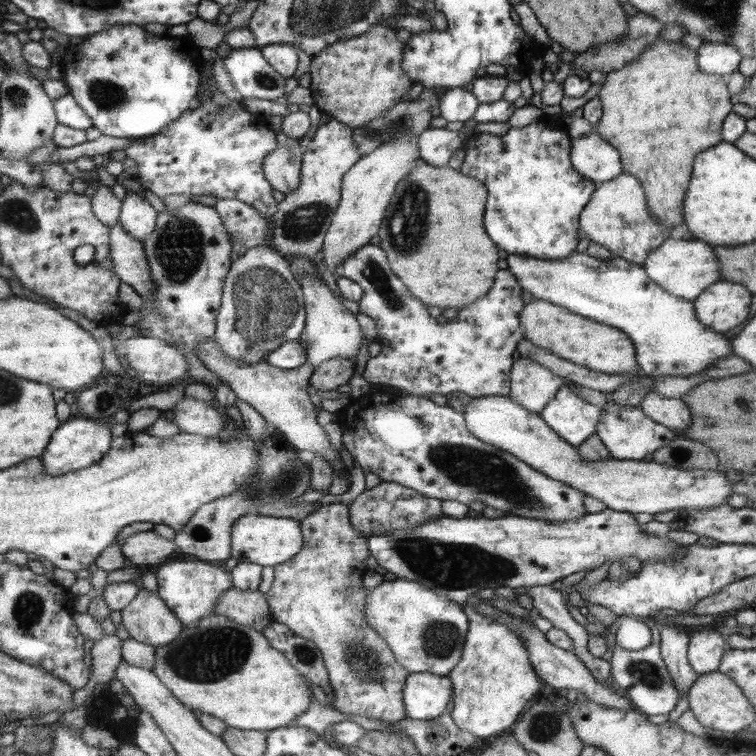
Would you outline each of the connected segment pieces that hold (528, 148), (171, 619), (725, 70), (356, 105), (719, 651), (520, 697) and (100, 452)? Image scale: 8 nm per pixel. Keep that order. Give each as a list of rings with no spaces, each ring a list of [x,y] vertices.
[[[540,120],[528,124],[525,128],[510,128],[502,136],[490,133],[475,133],[464,142],[465,156],[459,170],[466,170],[466,175],[470,175],[470,177],[474,177],[482,183],[486,182],[486,186],[490,186],[490,206],[486,206],[486,230],[490,230],[490,238],[494,238],[494,242],[498,242],[498,246],[502,246],[502,250],[506,250],[508,254],[522,254],[522,256],[545,259],[546,261],[573,256],[576,244],[578,244],[578,238],[576,238],[576,232],[579,232],[578,216],[581,216],[582,210],[585,210],[585,206],[589,204],[588,200],[592,200],[594,184],[573,166],[572,148],[572,138],[564,132],[563,127],[557,130],[557,128],[552,128],[552,122],[542,122]]]
[[[143,586],[137,598],[120,614],[130,637],[153,647],[174,642],[183,627],[158,593],[148,591]]]
[[[705,43],[697,50],[698,67],[708,74],[731,75],[740,70],[744,60],[741,53],[730,44]]]
[[[389,25],[375,26],[361,37],[328,46],[311,58],[309,89],[313,104],[322,114],[344,123],[350,129],[363,128],[366,122],[372,122],[384,115],[386,109],[400,103],[402,96],[406,96],[414,85],[401,68],[404,51],[405,44],[398,40]]]
[[[704,628],[694,632],[689,638],[688,662],[699,675],[716,672],[720,670],[726,646],[728,644],[720,631]]]
[[[466,606],[466,614],[470,614],[470,621],[464,652],[456,668],[447,676],[454,690],[454,708],[449,714],[458,728],[485,741],[490,734],[506,732],[516,724],[526,702],[540,688],[540,682],[534,674],[526,644],[510,626],[492,622],[472,606]]]
[[[69,418],[64,421],[60,429],[53,434],[49,446],[46,446],[46,451],[41,458],[45,464],[45,470],[51,476],[61,476],[68,472],[82,470],[88,466],[94,465],[109,452],[113,444],[112,429],[108,426],[107,420],[99,421],[92,418]]]

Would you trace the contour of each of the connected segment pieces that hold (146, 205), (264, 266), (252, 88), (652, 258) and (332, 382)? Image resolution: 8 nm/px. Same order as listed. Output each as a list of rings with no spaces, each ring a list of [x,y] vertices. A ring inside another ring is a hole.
[[[137,193],[126,194],[121,200],[119,223],[136,239],[144,239],[154,231],[158,212],[144,195]]]
[[[266,241],[234,259],[225,282],[226,298],[221,298],[222,310],[218,309],[218,334],[214,340],[228,358],[242,364],[258,364],[286,341],[298,341],[308,319],[304,291],[291,271],[291,264]]]
[[[255,48],[233,49],[222,59],[234,88],[244,96],[244,99],[275,100],[286,94],[286,78],[272,66],[265,56]]]
[[[668,237],[657,249],[650,251],[642,265],[649,277],[661,287],[665,287],[671,295],[678,298],[696,300],[710,285],[718,282],[718,262],[712,252],[712,246],[700,240],[674,239]]]
[[[333,358],[323,362],[314,370],[314,376],[310,376],[310,385],[317,391],[336,390],[342,384],[354,376],[356,362],[352,359]]]

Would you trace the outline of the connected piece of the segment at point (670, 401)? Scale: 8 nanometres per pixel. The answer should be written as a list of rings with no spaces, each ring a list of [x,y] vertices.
[[[650,391],[638,406],[654,421],[672,430],[684,431],[693,420],[689,406],[681,398],[666,398]]]

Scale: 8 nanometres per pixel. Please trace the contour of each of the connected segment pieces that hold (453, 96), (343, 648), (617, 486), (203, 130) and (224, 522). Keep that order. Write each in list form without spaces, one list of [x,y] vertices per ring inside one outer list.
[[[462,88],[445,89],[440,95],[440,117],[449,122],[466,123],[474,117],[480,102],[472,91]]]
[[[340,503],[321,506],[318,513],[306,516],[300,524],[301,530],[304,532],[304,548],[297,556],[290,558],[290,561],[283,562],[281,565],[274,567],[274,581],[270,590],[265,594],[272,620],[286,625],[286,627],[290,628],[292,633],[312,641],[312,643],[322,651],[324,664],[326,665],[326,669],[328,669],[328,679],[330,679],[330,685],[332,685],[332,691],[334,691],[334,700],[332,700],[331,704],[336,707],[338,711],[346,713],[346,715],[366,716],[376,720],[380,719],[380,721],[384,721],[384,723],[394,723],[406,719],[406,717],[408,717],[408,711],[406,711],[405,706],[404,690],[410,672],[395,658],[393,651],[390,650],[389,643],[366,622],[365,606],[370,592],[370,589],[366,588],[364,582],[365,574],[369,570],[368,564],[366,564],[366,557],[370,555],[367,540],[362,537],[362,534],[354,530],[349,518],[349,508]]]
[[[509,396],[473,398],[463,414],[466,426],[482,442],[509,451],[535,470],[581,491],[585,496],[594,497],[611,510],[633,515],[670,513],[677,509],[713,510],[726,505],[727,498],[734,494],[733,484],[722,470],[680,470],[651,460],[637,462],[608,458],[601,462],[582,461],[578,447],[566,442],[540,413],[526,410]]]
[[[211,68],[202,70],[202,82],[210,84],[210,89],[202,95],[202,105],[186,110],[181,118],[166,126],[161,133],[124,147],[126,156],[138,165],[141,186],[152,191],[163,200],[169,194],[190,194],[193,198],[206,194],[218,200],[238,199],[252,205],[269,218],[278,210],[274,198],[274,188],[262,170],[264,157],[278,147],[276,134],[264,126],[260,118],[260,130],[244,130],[256,124],[256,116],[238,101],[230,101],[220,94]]]
[[[239,491],[230,497],[218,499],[215,502],[203,505],[190,519],[189,525],[178,531],[174,538],[174,545],[178,546],[184,554],[192,554],[198,560],[223,564],[231,557],[231,529],[236,519],[244,516],[254,509],[256,501],[250,501],[247,491]]]

